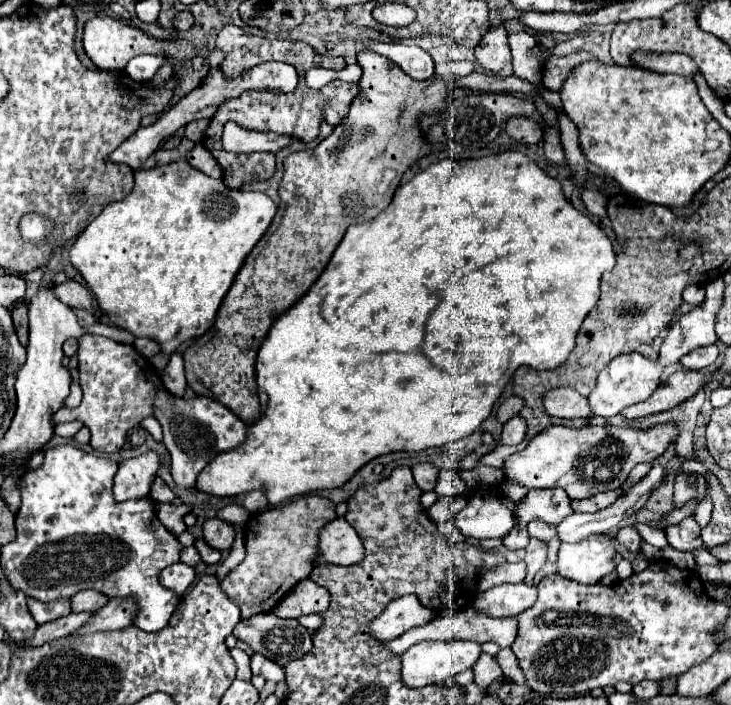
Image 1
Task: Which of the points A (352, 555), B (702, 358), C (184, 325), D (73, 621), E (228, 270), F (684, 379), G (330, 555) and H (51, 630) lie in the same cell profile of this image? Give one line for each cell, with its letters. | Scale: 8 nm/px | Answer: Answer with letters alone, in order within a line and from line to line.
A G
B
C E
D H
F

